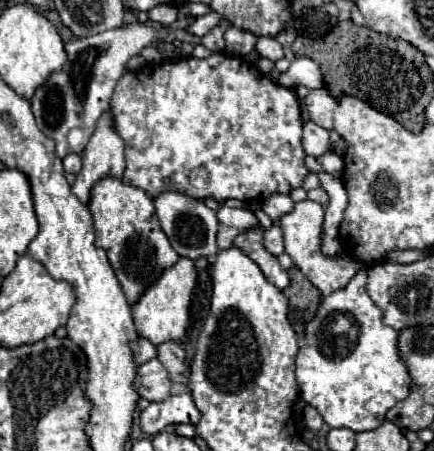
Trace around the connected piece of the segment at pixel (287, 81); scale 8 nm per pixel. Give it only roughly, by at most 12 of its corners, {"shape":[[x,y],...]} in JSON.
{"shape":[[297,56],[279,84],[321,88],[319,64]]}

